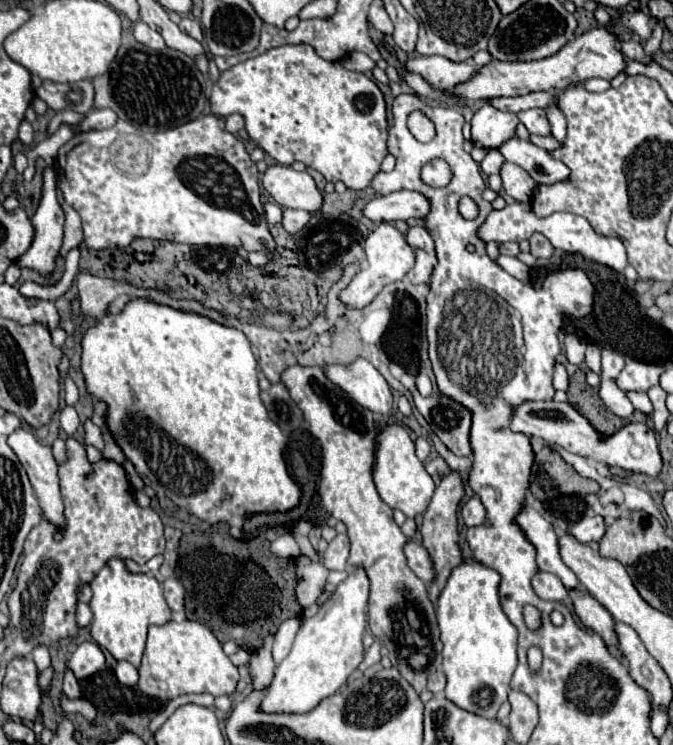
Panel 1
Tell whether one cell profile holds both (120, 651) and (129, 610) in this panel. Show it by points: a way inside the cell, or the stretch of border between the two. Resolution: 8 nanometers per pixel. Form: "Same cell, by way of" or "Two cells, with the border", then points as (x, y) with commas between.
Same cell, by way of (123, 651)

